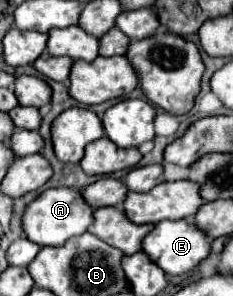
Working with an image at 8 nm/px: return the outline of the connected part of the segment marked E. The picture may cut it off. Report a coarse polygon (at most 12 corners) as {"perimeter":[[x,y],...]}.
{"perimeter":[[163,220],[143,252],[167,274],[185,274],[211,242],[187,220]]}

